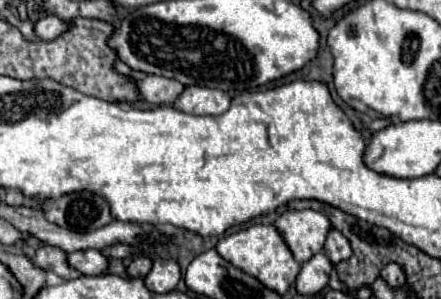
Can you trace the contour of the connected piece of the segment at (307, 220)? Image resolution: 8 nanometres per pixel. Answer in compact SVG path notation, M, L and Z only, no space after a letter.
M284 210L274 226L300 264L322 250L326 234L332 228L328 218L316 210Z

